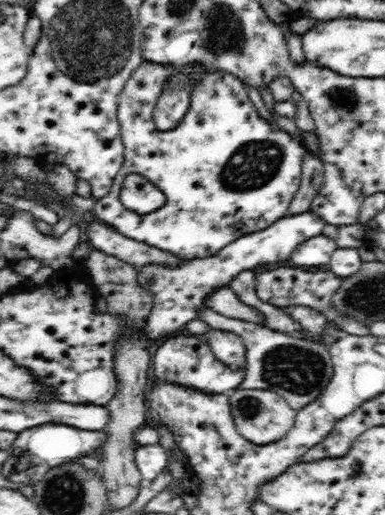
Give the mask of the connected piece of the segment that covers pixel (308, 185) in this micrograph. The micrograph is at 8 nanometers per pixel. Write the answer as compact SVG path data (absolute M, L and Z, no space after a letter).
M308 150L303 158L298 190L295 192L285 215L291 216L308 211L311 200L324 182L323 174L324 167L320 157Z

